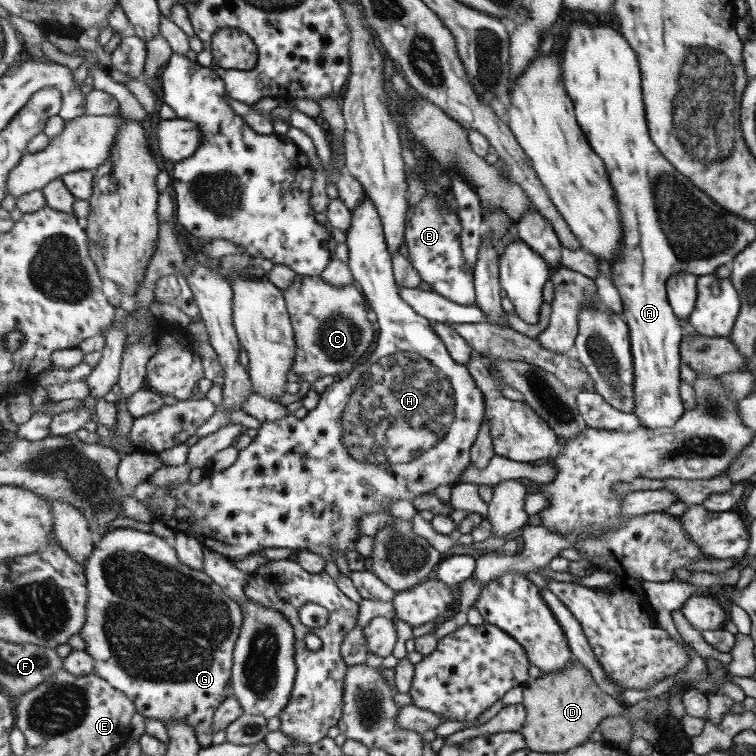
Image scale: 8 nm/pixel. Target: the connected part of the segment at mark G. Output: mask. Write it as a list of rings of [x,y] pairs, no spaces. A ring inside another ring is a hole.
[[[122,527],[111,530],[107,536],[97,539],[95,551],[87,559],[84,569],[88,578],[90,601],[87,604],[88,619],[80,635],[86,642],[86,651],[95,659],[94,672],[109,681],[111,686],[117,690],[122,690],[130,699],[134,699],[135,706],[138,707],[138,712],[143,717],[156,718],[163,724],[172,722],[172,720],[186,720],[194,727],[198,743],[202,748],[211,747],[215,712],[232,695],[231,674],[234,670],[234,650],[244,623],[244,612],[241,605],[235,602],[235,599],[231,599],[231,596],[227,595],[227,592],[223,591],[205,571],[201,572],[183,565],[183,560],[179,559],[172,540],[161,538],[151,532]]]

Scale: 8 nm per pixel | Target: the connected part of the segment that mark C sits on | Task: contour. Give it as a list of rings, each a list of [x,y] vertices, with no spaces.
[[[298,274],[295,282],[283,292],[298,343],[292,371],[300,377],[300,382],[311,384],[321,376],[355,370],[355,364],[367,354],[377,333],[367,318],[370,303],[362,289],[355,282],[347,286],[335,286],[321,275]]]

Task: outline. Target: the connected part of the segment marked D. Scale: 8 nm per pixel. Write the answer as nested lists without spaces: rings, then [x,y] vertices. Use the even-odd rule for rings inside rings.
[[[579,661],[571,662],[571,666],[561,672],[542,673],[540,677],[529,680],[523,690],[523,703],[526,706],[526,723],[520,732],[525,735],[528,747],[540,753],[565,753],[566,750],[581,746],[590,740],[591,734],[606,718],[617,715],[623,715],[629,719],[636,737],[641,737],[655,747],[662,742],[658,726],[644,722],[642,719],[634,719],[632,715],[627,716],[627,706],[605,692],[595,680],[594,675]]]

